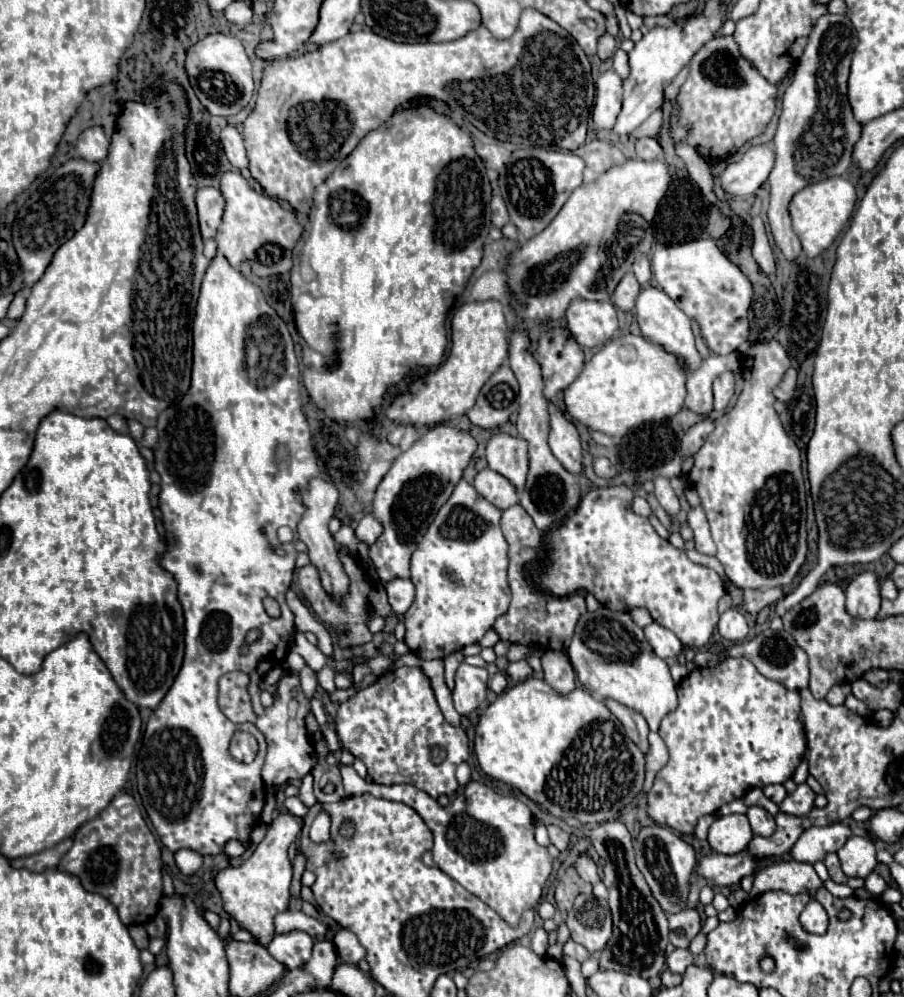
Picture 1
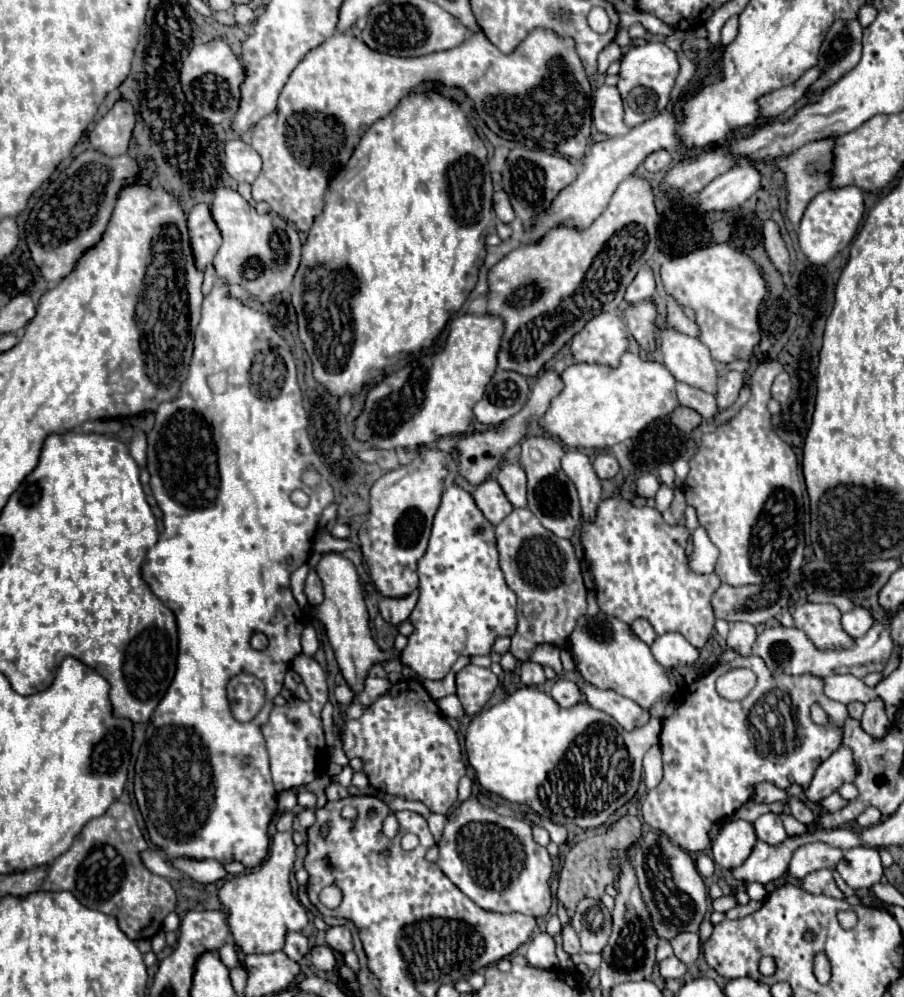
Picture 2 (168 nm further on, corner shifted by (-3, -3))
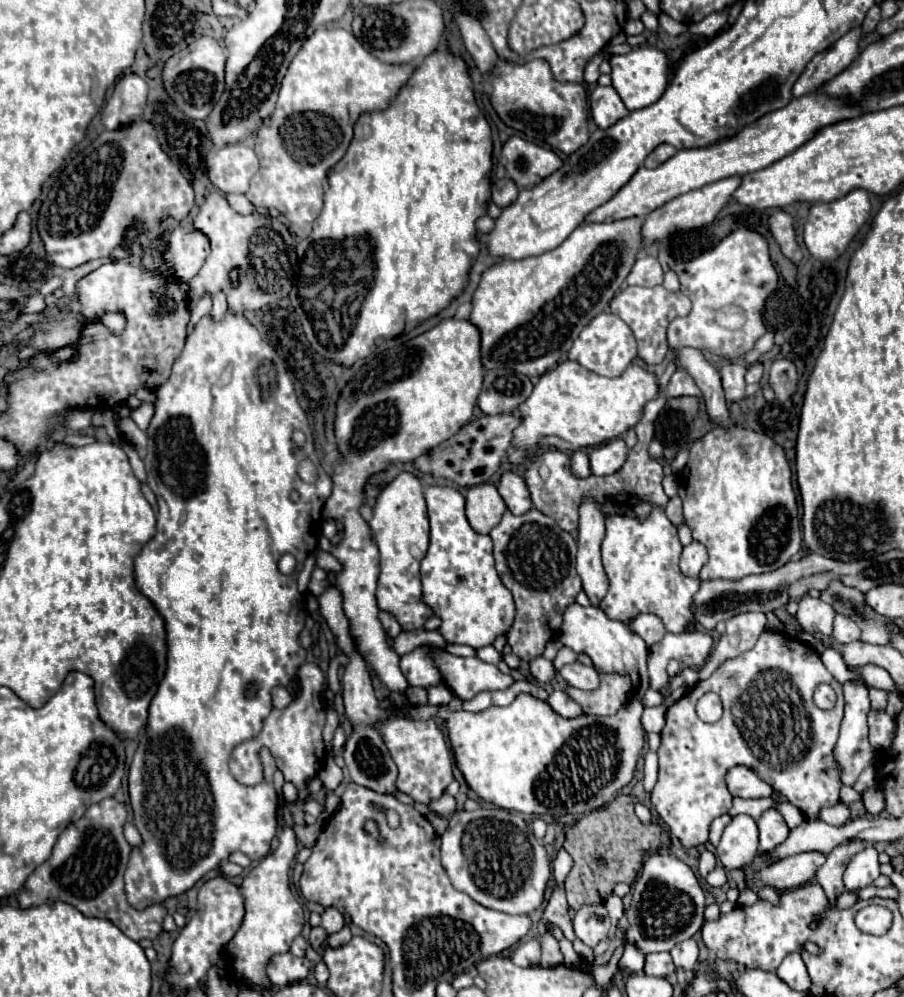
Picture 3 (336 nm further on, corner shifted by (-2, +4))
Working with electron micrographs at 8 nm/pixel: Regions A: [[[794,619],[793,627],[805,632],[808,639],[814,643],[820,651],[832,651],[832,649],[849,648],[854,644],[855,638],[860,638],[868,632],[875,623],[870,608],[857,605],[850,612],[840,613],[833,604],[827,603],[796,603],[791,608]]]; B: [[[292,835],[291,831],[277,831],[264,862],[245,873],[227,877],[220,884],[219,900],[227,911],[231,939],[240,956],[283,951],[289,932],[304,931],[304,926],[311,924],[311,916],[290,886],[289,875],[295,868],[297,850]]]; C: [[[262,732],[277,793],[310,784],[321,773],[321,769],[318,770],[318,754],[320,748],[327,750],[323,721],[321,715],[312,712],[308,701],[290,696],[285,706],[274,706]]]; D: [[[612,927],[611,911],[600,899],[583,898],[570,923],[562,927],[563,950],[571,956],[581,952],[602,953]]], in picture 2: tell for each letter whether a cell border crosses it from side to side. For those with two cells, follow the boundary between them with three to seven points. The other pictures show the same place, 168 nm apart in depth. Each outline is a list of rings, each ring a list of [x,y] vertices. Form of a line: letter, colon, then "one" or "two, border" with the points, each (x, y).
A: two, border (843, 613), (840, 617), (841, 627), (853, 639)
B: one
C: one
D: two, border (570, 922), (579, 939), (582, 951)

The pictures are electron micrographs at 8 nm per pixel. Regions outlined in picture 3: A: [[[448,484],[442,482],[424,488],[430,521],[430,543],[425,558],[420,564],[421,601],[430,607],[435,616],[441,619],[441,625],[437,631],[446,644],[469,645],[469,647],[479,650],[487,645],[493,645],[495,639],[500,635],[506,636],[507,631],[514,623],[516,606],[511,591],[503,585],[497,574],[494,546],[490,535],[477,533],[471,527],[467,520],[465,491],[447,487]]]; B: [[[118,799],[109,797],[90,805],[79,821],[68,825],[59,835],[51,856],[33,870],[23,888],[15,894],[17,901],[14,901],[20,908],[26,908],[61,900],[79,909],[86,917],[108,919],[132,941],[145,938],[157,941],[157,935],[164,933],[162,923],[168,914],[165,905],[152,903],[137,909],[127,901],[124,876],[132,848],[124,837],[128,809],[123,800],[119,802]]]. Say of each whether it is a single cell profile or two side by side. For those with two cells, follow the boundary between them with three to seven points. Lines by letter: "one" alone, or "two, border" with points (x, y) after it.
A: one
B: one

